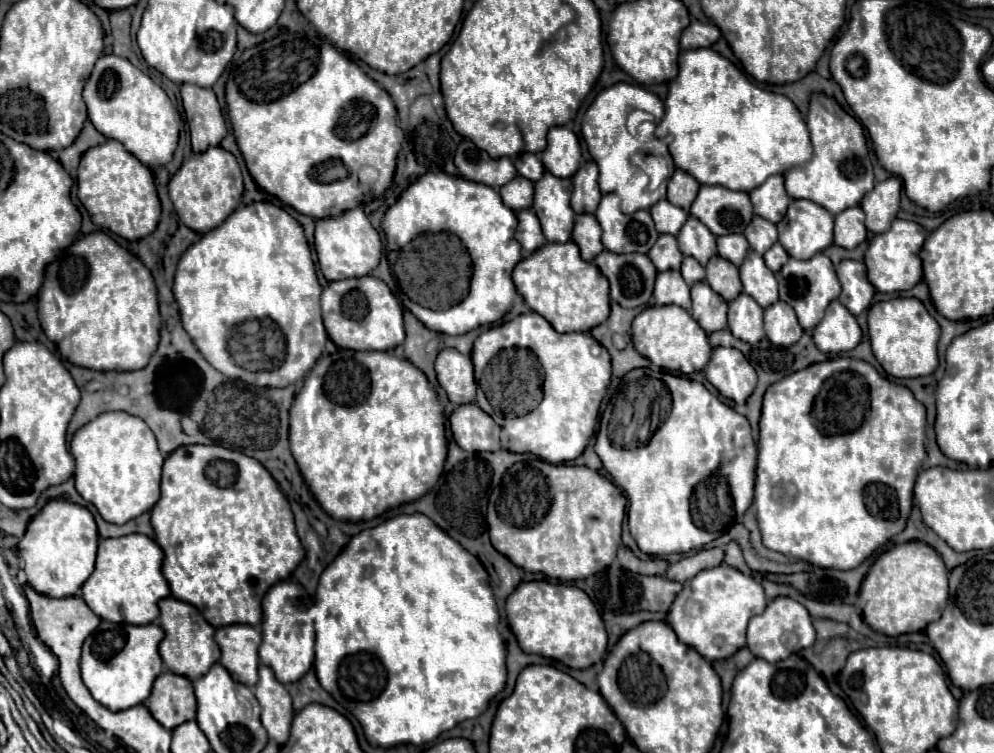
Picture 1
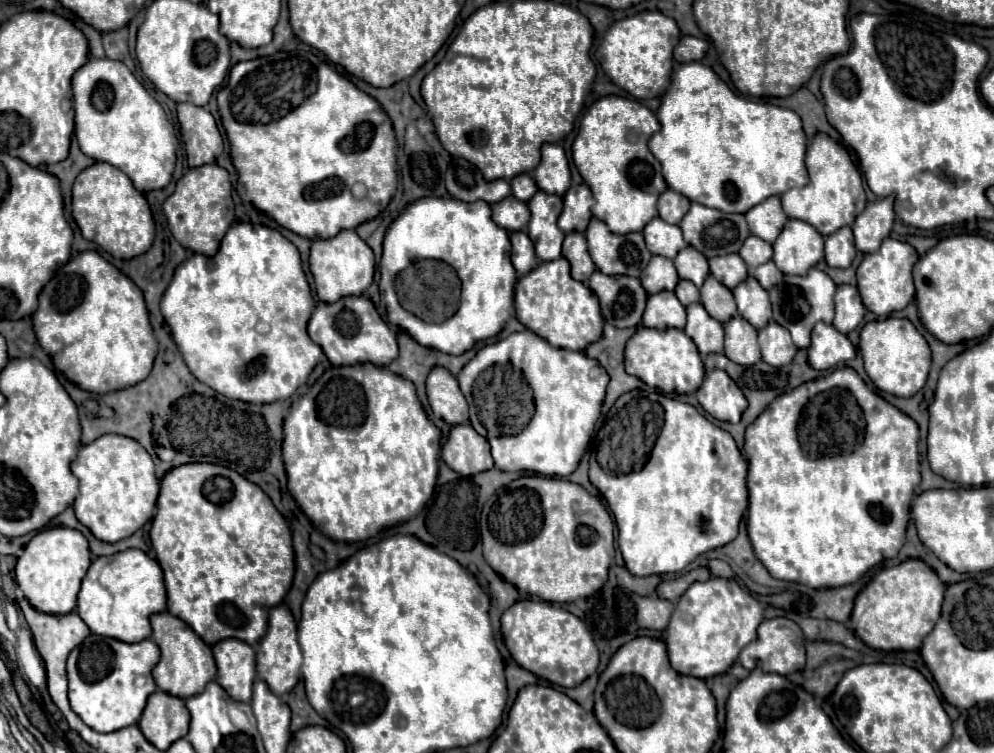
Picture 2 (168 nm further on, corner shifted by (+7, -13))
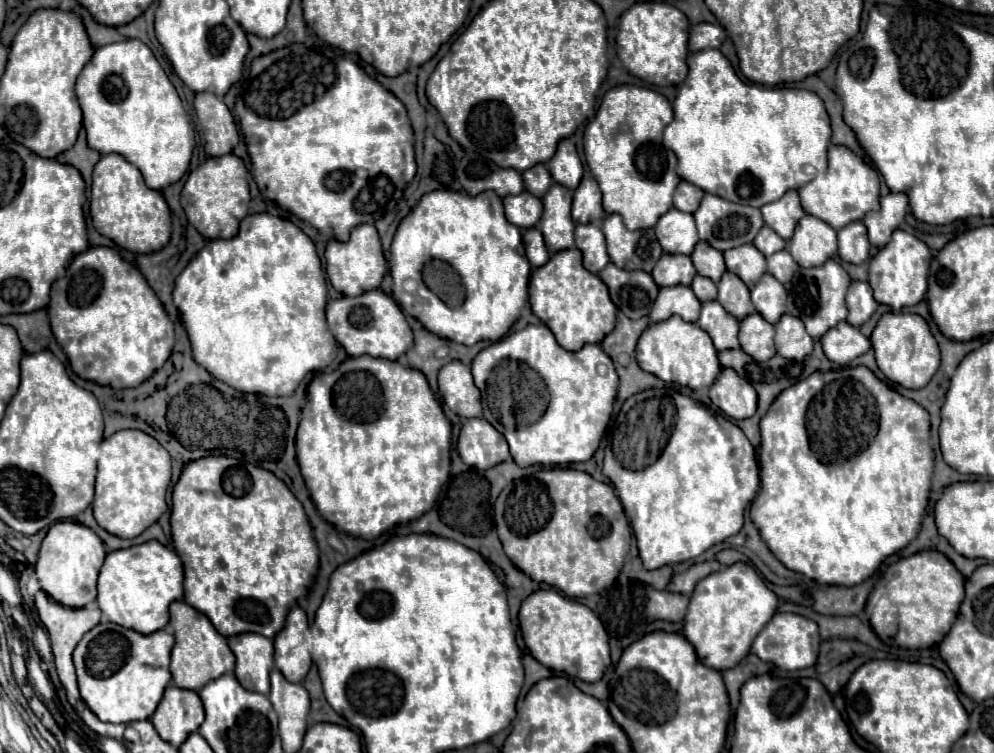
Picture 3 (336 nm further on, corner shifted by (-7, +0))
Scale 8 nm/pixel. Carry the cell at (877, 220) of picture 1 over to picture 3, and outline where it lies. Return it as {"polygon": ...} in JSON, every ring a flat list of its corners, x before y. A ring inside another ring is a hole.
{"polygon":[[888,194,880,200,878,212,868,212,864,216,864,226,868,228,870,244,876,248,884,248,890,242,892,232,902,224,908,210,908,196,906,194]]}

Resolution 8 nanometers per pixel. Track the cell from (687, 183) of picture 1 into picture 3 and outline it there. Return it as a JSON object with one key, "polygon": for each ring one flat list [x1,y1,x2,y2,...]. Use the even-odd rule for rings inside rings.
{"polygon":[[682,180,674,192,674,208,682,210,682,212,696,212,702,196,704,196,704,192,698,186]]}

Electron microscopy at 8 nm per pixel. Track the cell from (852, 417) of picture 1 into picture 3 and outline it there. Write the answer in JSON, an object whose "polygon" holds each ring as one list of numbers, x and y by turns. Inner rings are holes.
{"polygon":[[866,366,856,368,840,368,830,372,814,372,806,380,796,382,788,390,782,390,780,396,772,402,768,414,760,422,760,492,756,500,750,506,750,518,754,526,758,528,762,540,770,548,770,552,788,568,794,572,800,572,818,584,832,584,832,586,856,586,870,578,874,570,882,564,884,558,896,554,898,550,906,548,920,530,928,496,930,496,930,484,932,484,932,470,934,470,934,452,930,446,930,414,916,404,914,400,908,400,900,396,896,390,888,388,882,380,878,380]]}

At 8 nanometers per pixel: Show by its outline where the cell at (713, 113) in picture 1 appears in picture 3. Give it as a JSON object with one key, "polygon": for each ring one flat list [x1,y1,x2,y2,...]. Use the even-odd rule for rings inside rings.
{"polygon":[[700,50,696,54,688,56,688,76,680,86,680,92,674,100,674,120,672,124,666,126,664,130,664,142,674,150,676,158,678,158,678,176,686,182,692,182,694,186,700,186,704,192,716,194,724,200,730,202,740,202,740,204,748,204,748,206,756,206,762,208,768,202,774,202,776,198,782,198,788,190,798,190,800,186,808,184,812,180,812,176,802,172,802,164,812,164,818,172,826,170,826,152,830,146,830,136,832,136,832,128,830,128,830,116,826,112,826,106,822,102,822,98,816,92,810,90,798,90,798,88,764,88,758,84,748,84,744,80,740,80,732,68,732,64,728,62,728,58,720,52,720,50]]}

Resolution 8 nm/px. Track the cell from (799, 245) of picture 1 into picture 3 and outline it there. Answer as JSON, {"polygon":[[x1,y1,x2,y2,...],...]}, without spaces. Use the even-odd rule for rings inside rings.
{"polygon":[[808,214,798,222,796,232,788,242,788,250,802,268,822,266,838,250,836,230]]}

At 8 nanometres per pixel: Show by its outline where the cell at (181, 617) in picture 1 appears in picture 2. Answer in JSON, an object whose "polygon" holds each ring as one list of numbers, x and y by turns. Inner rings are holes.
{"polygon":[[168,611,152,615,150,623,152,623,150,639,154,643,158,643,158,647,162,651,162,657,152,671,156,685,162,691,176,695,180,699,200,693,204,689,204,685,216,677,216,663,214,663,210,645,206,645,202,639,198,639,198,635,194,635,194,631,190,631,190,627,186,623,182,623,182,619,170,615]]}

